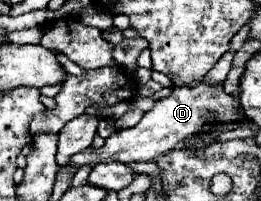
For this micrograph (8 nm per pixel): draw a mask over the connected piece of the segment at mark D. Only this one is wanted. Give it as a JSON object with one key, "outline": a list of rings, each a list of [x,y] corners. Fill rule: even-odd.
{"outline":[[[202,82],[194,88],[172,88],[170,96],[158,100],[154,104],[154,108],[144,114],[140,124],[136,124],[134,128],[128,128],[128,130],[114,132],[106,140],[106,144],[98,150],[86,148],[78,156],[72,156],[68,168],[70,166],[84,166],[84,164],[94,166],[94,164],[100,164],[100,162],[124,162],[124,164],[128,164],[128,162],[156,160],[164,152],[180,148],[190,136],[198,134],[204,126],[204,114],[206,112],[214,112],[220,118],[220,122],[224,122],[224,124],[238,124],[238,120],[242,118],[240,108],[236,104],[236,98],[226,94],[222,90],[222,84]]]}

